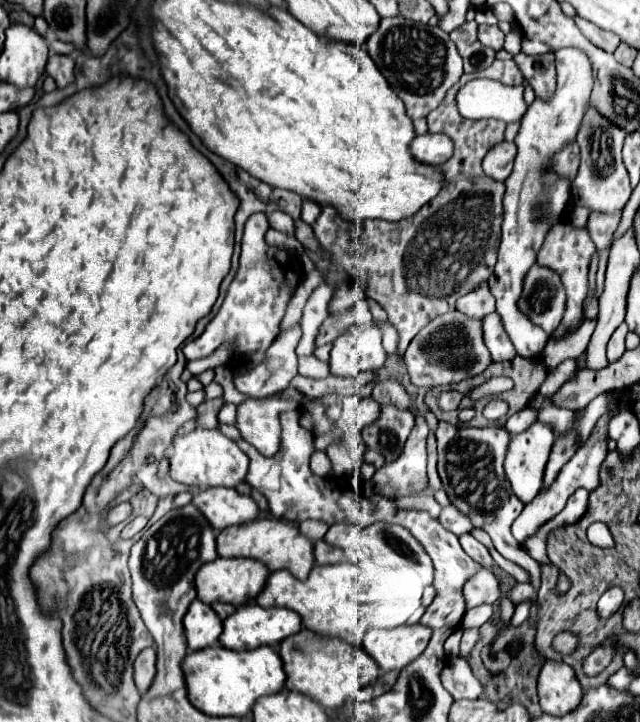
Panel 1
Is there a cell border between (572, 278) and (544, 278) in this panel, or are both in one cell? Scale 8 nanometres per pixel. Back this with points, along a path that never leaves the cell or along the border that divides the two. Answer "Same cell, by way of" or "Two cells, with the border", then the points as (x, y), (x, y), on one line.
Two cells, with the border (536, 264), (554, 269), (559, 273), (560, 280), (564, 285), (564, 292), (566, 292), (567, 302), (563, 322), (559, 325), (552, 338)

